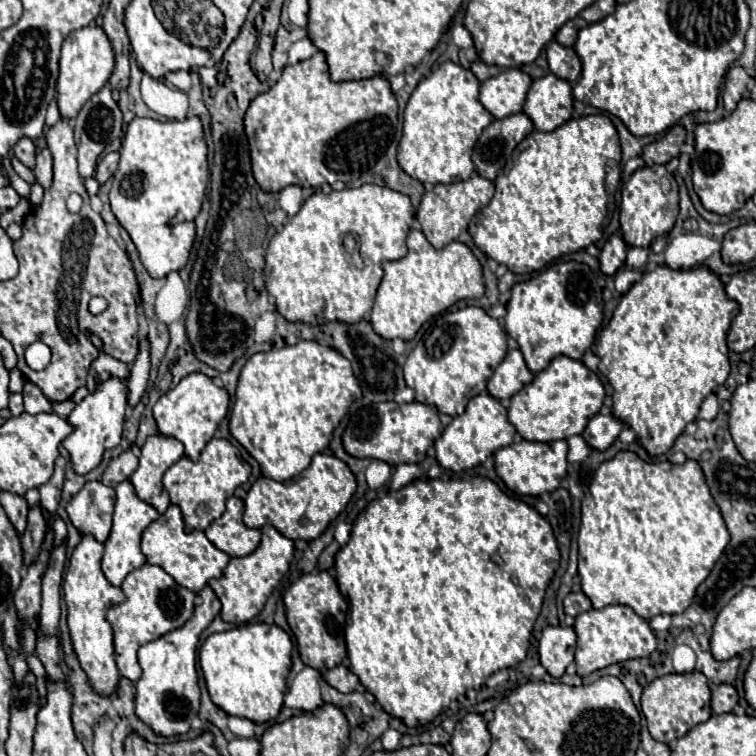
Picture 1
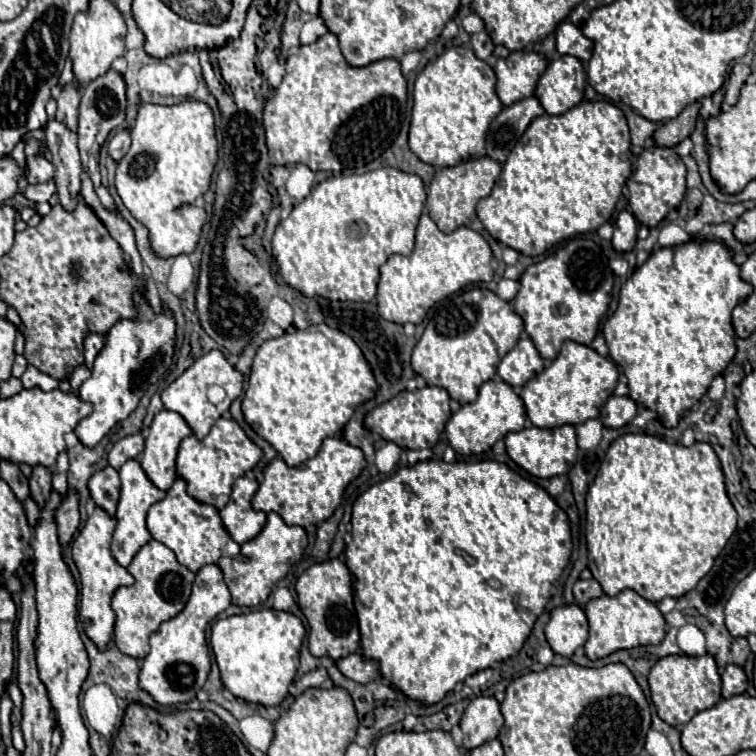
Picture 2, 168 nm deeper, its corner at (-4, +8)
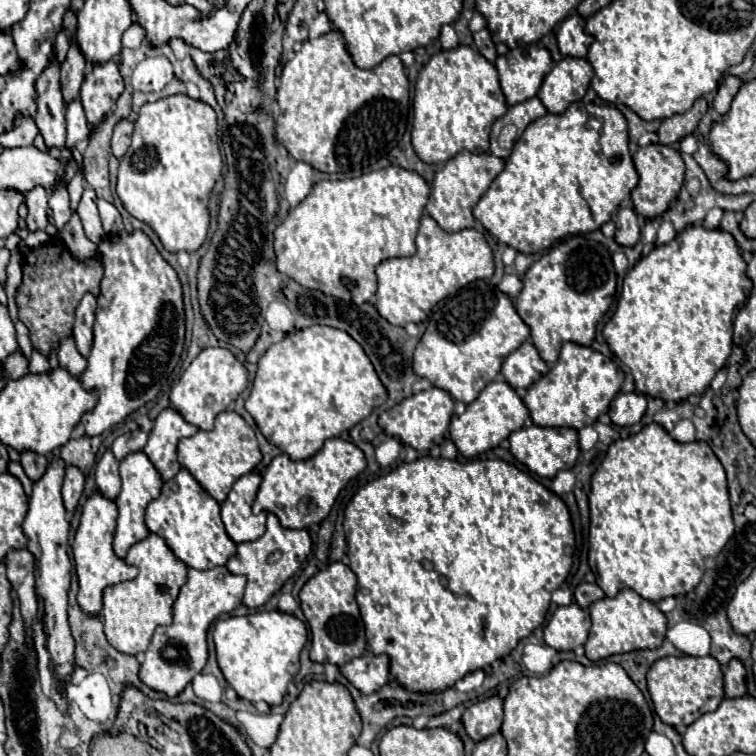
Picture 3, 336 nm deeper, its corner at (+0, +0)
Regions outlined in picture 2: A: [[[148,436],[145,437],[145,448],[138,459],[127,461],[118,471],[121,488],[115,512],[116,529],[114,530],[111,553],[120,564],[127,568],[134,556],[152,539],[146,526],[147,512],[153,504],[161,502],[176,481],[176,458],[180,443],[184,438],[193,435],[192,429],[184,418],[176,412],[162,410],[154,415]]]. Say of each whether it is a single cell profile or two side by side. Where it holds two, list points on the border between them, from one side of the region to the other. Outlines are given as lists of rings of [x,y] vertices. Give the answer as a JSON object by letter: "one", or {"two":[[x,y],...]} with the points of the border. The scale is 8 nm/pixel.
{"A":{"two":[[137,459],[147,478],[157,488],[165,492]]}}

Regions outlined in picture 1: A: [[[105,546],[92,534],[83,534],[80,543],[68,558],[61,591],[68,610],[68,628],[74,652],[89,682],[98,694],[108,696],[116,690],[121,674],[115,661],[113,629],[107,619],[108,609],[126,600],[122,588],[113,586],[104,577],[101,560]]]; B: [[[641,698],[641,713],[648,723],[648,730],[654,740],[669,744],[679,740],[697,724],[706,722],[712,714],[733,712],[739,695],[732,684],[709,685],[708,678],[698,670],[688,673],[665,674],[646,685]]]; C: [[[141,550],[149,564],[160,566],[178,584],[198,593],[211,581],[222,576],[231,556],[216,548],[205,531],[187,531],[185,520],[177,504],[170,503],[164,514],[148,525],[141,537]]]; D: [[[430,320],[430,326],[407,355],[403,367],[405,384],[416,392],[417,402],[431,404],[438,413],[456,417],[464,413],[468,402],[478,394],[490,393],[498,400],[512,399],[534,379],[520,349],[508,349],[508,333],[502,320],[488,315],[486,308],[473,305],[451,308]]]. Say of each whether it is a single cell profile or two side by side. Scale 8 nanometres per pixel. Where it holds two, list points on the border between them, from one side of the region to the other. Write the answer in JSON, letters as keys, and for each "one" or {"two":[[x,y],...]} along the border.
{"A":"one","B":{"two":[[712,686],[710,689],[710,708],[713,713]]},"C":"one","D":{"two":[[508,349],[487,380],[487,392]]}}

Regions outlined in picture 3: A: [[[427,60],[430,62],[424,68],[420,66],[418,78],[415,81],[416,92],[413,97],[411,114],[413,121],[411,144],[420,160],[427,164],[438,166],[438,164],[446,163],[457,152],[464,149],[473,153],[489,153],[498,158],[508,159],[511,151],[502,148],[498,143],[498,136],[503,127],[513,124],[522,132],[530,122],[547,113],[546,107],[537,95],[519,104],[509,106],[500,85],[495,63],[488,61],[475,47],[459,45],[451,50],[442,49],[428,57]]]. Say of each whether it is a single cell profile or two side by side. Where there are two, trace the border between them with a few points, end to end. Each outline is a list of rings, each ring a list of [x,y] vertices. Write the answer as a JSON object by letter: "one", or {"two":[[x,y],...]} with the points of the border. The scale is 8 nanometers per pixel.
{"A":{"two":[[509,106],[491,126],[489,152]]}}

